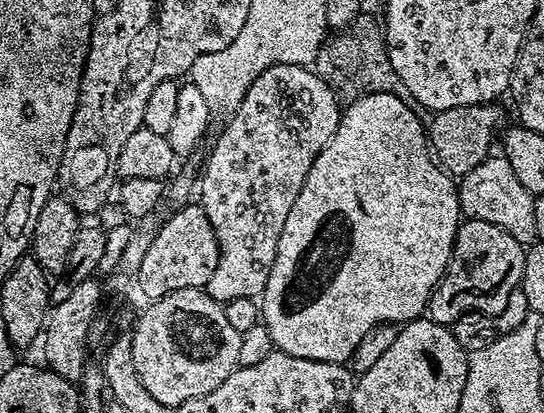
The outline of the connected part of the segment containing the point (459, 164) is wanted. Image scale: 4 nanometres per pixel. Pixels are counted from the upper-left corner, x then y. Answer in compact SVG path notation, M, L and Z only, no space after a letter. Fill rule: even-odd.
M499 103L475 104L474 106L454 106L450 110L435 113L426 124L429 149L436 161L449 176L465 176L478 162L482 162L493 151L492 139L504 112Z

